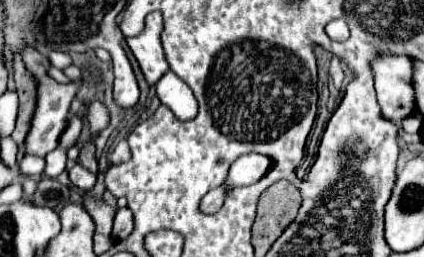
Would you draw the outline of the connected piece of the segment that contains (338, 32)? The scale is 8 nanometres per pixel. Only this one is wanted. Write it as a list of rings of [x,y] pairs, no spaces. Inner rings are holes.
[[[335,19],[325,27],[327,35],[335,41],[344,41],[348,39],[349,28],[344,19]]]

